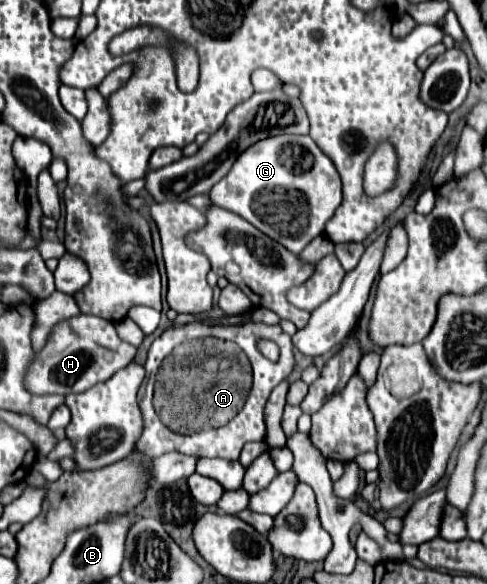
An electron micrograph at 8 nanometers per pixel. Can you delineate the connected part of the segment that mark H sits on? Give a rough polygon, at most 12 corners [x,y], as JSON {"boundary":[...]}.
{"boundary":[[97,315],[59,321],[25,375],[33,395],[83,393],[135,357]]}

